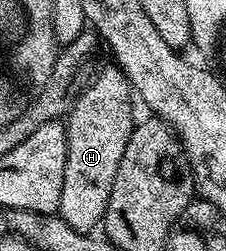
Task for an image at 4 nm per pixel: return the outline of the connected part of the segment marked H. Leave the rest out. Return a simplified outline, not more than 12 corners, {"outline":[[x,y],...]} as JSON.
{"outline":[[118,65],[100,66],[65,116],[57,214],[103,222],[137,116]]}

